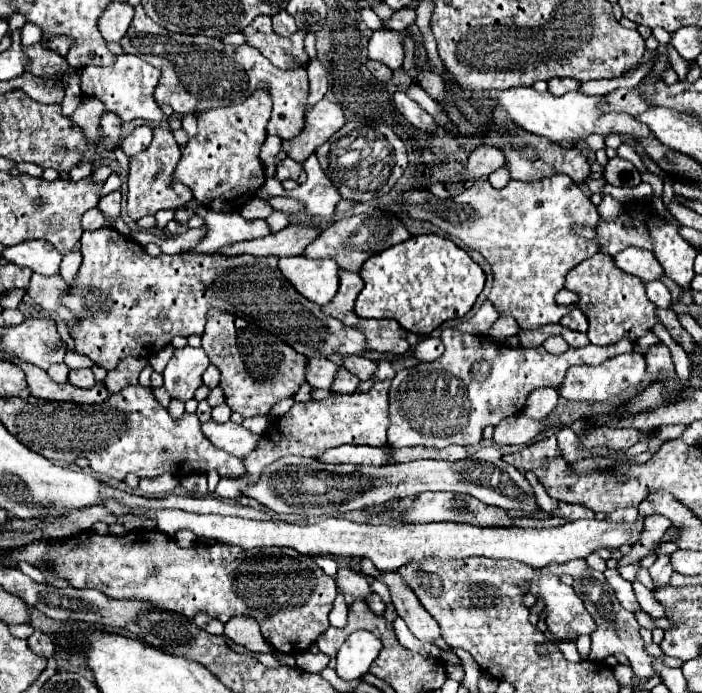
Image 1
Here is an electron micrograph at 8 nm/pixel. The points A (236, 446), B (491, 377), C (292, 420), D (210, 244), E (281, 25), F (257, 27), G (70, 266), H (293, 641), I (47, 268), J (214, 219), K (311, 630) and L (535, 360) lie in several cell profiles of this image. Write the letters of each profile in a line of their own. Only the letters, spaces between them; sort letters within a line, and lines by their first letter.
A
B L
C
D J
E
F
G
H K
I

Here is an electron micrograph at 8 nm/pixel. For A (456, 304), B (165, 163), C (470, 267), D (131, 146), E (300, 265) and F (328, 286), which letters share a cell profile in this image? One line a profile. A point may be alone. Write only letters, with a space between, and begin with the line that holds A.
A C
B
D
E F

